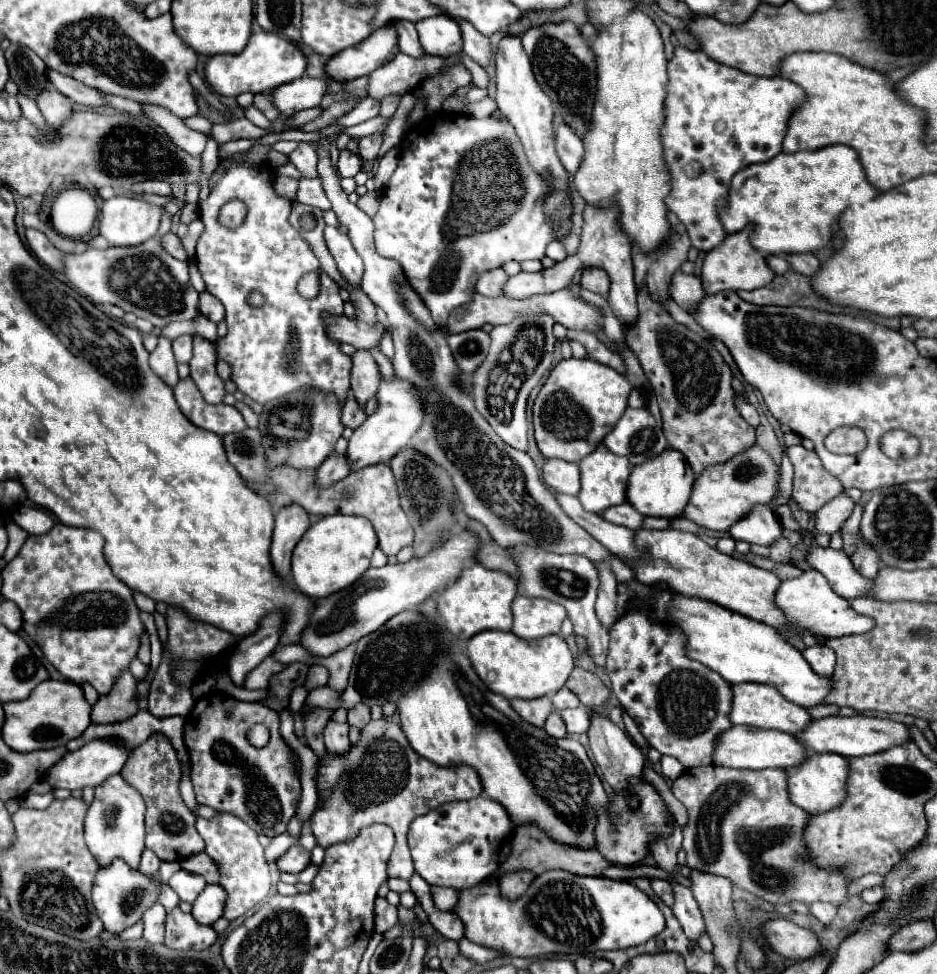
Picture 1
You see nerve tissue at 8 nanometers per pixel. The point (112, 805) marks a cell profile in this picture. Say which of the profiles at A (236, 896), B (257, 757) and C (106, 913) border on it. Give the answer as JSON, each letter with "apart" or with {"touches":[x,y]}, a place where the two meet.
{"A":"apart","B":"apart","C":{"touches":[122,862]}}

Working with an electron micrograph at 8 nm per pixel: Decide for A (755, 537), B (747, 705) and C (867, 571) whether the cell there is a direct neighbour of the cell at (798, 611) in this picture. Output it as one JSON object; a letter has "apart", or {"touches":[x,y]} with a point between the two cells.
{"A":"apart","B":"apart","C":"apart"}

